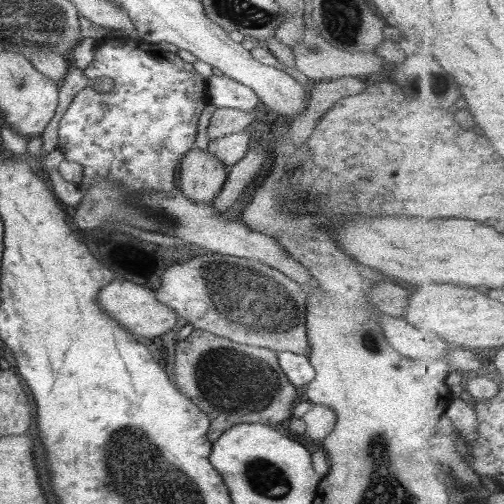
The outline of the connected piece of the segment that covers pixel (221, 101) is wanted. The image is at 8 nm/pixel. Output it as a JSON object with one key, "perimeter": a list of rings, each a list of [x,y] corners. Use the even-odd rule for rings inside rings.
{"perimeter":[[[211,75],[206,78],[207,102],[216,107],[227,107],[243,112],[251,112],[260,106],[258,96],[247,86],[225,75]]]}

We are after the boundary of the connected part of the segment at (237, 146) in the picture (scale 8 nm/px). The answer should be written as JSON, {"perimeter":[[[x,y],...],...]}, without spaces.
{"perimeter":[[[245,130],[227,136],[221,135],[208,142],[206,151],[229,169],[232,164],[243,158],[245,151],[248,149],[248,138],[249,132]]]}

